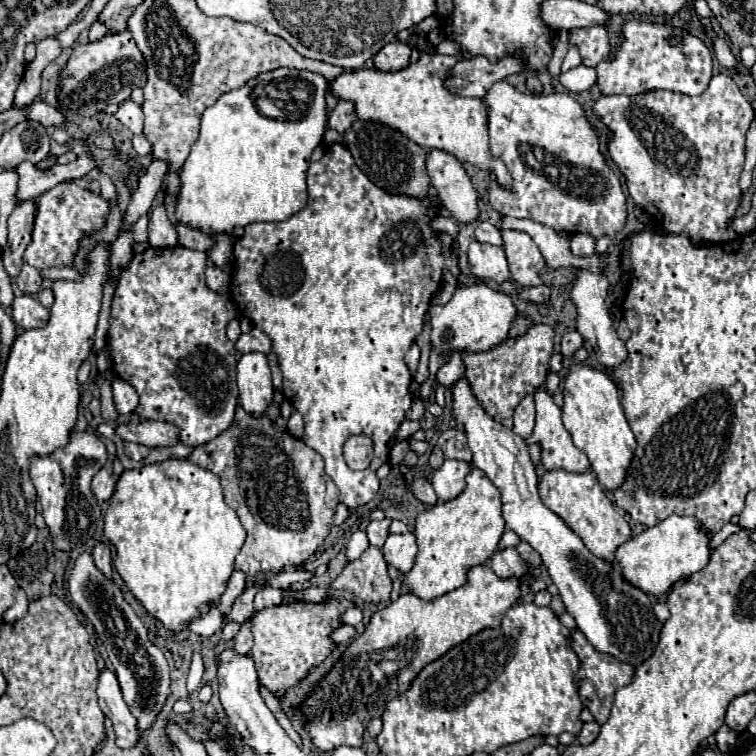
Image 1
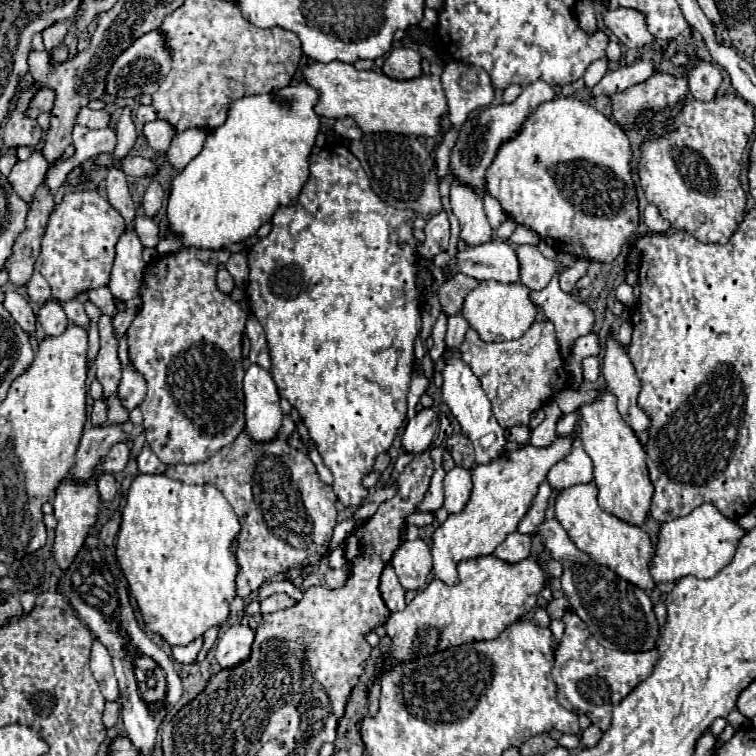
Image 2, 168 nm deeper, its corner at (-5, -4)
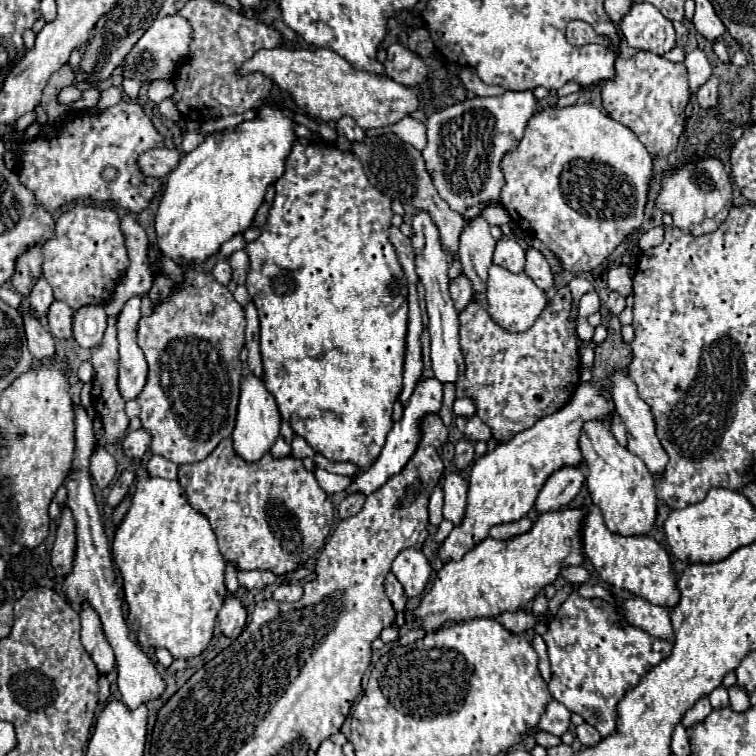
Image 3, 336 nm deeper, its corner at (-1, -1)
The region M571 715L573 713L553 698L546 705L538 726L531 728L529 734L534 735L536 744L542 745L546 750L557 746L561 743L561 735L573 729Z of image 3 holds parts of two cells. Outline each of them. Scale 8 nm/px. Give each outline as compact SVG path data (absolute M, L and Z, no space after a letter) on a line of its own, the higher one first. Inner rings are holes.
M552 699L546 705L546 710L541 716L538 726L529 730L530 735L534 735L537 731L547 731L557 737L561 737L566 731L573 729L571 724L571 715L568 709L562 703Z
M537 731L534 734L536 739L536 744L542 745L548 750L550 747L554 747L561 743L561 737L557 737L556 735L552 735L552 733L547 733L547 731Z

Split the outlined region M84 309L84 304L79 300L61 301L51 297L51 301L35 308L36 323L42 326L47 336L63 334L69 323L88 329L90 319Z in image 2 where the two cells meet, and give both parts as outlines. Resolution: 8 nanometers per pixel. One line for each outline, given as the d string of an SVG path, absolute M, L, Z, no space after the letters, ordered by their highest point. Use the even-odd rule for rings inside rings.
M51 297L51 302L57 302L57 304L60 304L69 323L79 324L79 326L86 329L89 328L90 319L84 311L85 308L82 302L76 299L61 301L56 297Z
M46 302L35 308L36 323L42 326L47 336L63 334L69 322L63 308L57 302Z

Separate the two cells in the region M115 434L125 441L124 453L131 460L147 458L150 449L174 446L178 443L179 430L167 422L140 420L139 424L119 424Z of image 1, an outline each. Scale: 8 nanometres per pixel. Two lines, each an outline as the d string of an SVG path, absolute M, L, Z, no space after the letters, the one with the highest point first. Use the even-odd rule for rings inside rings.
M140 420L139 424L119 424L115 434L125 442L144 444L150 449L174 446L178 443L179 430L167 422Z
M125 442L124 445L124 453L131 460L140 461L147 458L147 455L150 453L150 448L148 446L144 446L144 444L137 444L134 442Z

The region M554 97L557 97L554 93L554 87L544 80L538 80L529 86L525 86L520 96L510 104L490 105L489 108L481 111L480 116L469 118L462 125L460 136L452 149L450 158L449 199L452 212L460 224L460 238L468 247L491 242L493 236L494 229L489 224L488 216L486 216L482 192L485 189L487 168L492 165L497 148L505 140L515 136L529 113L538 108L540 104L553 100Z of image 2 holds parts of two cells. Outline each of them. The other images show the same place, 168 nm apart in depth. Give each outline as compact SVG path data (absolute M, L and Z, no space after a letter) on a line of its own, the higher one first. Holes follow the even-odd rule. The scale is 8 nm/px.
M538 80L532 82L529 86L525 86L520 96L510 104L490 105L489 108L481 111L480 116L467 119L462 125L458 141L456 141L456 145L452 149L450 177L456 177L458 180L470 184L475 190L484 192L486 171L494 161L497 148L505 140L515 136L529 113L538 108L540 104L553 100L554 97L557 97L554 93L554 87L544 82L544 80Z
M456 177L450 179L450 206L460 224L460 238L468 247L491 242L494 229L486 216L482 192Z

